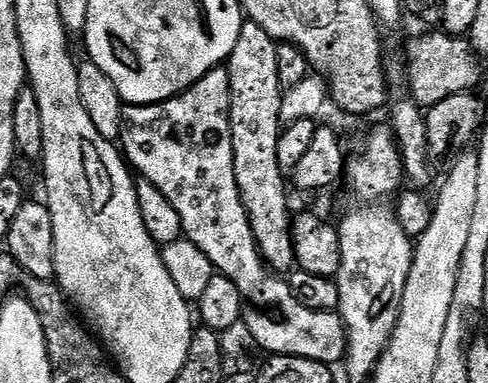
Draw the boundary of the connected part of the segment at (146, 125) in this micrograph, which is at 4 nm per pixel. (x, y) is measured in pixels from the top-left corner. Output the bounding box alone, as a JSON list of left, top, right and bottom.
[123,71,349,366]

